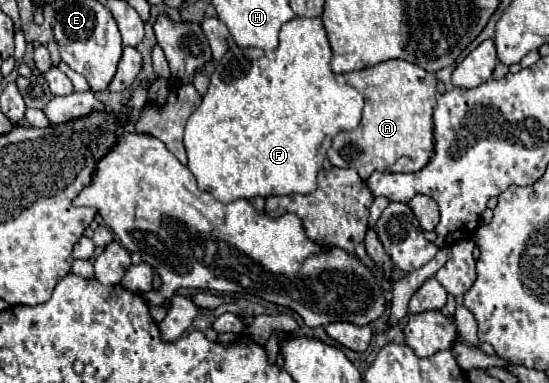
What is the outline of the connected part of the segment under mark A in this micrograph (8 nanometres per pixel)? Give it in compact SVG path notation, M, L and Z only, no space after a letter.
M390 59L344 75L346 83L364 95L364 115L354 131L338 133L328 149L334 167L352 167L366 181L372 171L420 171L434 153L432 111L436 107L436 77L422 67Z

